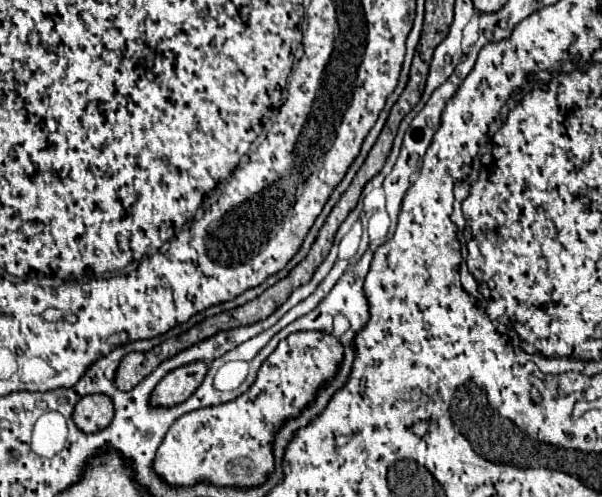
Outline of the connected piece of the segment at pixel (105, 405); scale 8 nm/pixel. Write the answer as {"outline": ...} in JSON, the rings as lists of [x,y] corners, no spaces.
{"outline":[[[102,393],[82,397],[74,409],[74,423],[86,433],[96,433],[98,429],[104,429],[106,425],[110,425],[112,417],[114,417],[112,399]]]}

